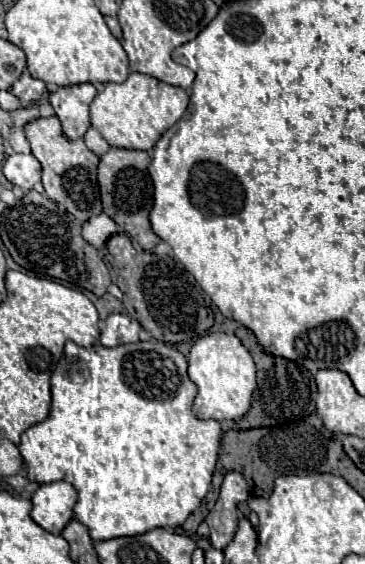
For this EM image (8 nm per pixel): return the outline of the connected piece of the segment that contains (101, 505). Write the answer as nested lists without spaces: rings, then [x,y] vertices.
[[[157,340],[121,344],[121,346],[115,346],[115,348],[105,348],[101,344],[95,346],[95,348],[83,348],[83,346],[73,344],[73,342],[67,342],[63,356],[59,360],[59,366],[63,366],[63,368],[57,368],[51,374],[51,398],[53,398],[53,402],[51,402],[49,416],[43,422],[25,430],[21,434],[21,442],[17,446],[21,456],[23,456],[25,468],[27,468],[27,478],[31,482],[37,482],[37,484],[47,484],[47,482],[53,482],[53,480],[69,482],[77,490],[77,504],[73,508],[73,514],[81,524],[85,524],[89,528],[89,534],[95,542],[111,540],[111,538],[119,538],[119,536],[137,536],[137,534],[145,534],[153,528],[181,526],[187,520],[187,516],[201,506],[201,500],[211,490],[211,476],[213,476],[213,470],[215,470],[215,464],[217,464],[219,444],[221,444],[222,438],[219,422],[199,420],[199,418],[193,416],[191,406],[193,406],[195,394],[197,394],[197,386],[187,376],[187,358],[179,350],[175,350],[173,346],[169,346],[165,342],[157,342]]]

